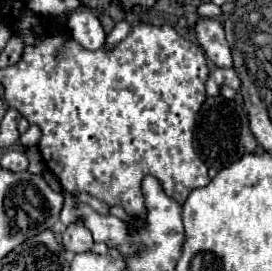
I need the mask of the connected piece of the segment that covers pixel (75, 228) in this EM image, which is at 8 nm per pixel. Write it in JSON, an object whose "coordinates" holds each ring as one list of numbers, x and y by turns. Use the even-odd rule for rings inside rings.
{"coordinates":[[76,220,72,224,68,224,66,232,62,234,62,244,68,252,80,254,80,252,88,252,92,250,92,234,90,230,84,226,82,220]]}

